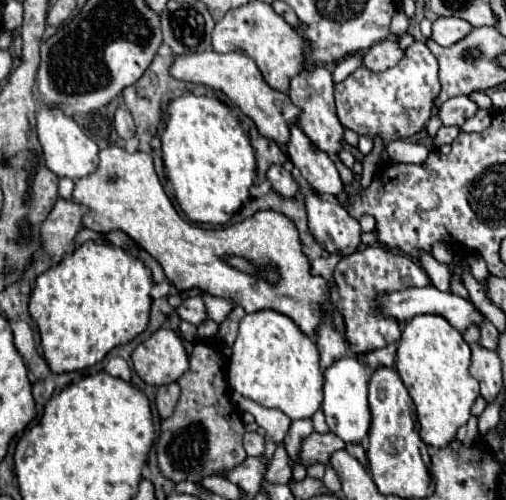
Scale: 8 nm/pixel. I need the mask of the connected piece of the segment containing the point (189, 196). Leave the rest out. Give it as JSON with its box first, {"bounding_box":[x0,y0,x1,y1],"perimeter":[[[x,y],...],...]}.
{"bounding_box":[162,94,256,224],"perimeter":[[[184,94],[174,98],[168,106],[168,122],[162,130],[162,152],[166,176],[174,186],[178,206],[186,212],[192,222],[202,224],[226,224],[230,218],[248,202],[250,186],[256,178],[256,158],[248,134],[242,130],[240,122],[230,114],[230,110],[216,98]]]}

